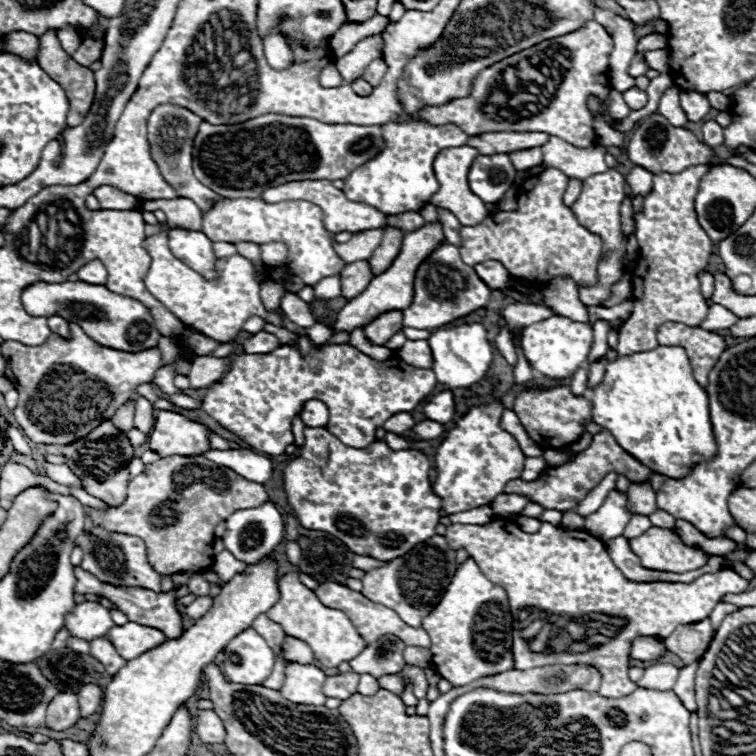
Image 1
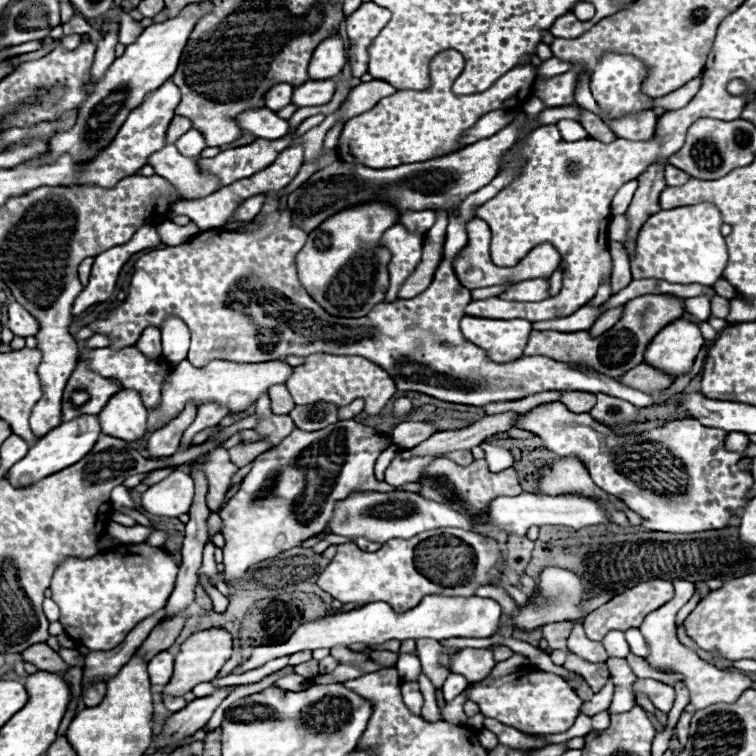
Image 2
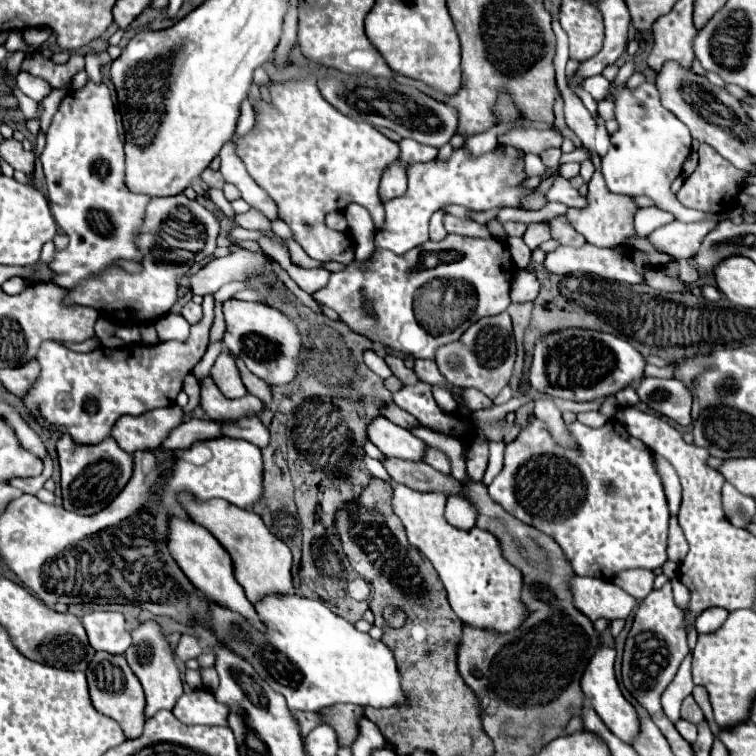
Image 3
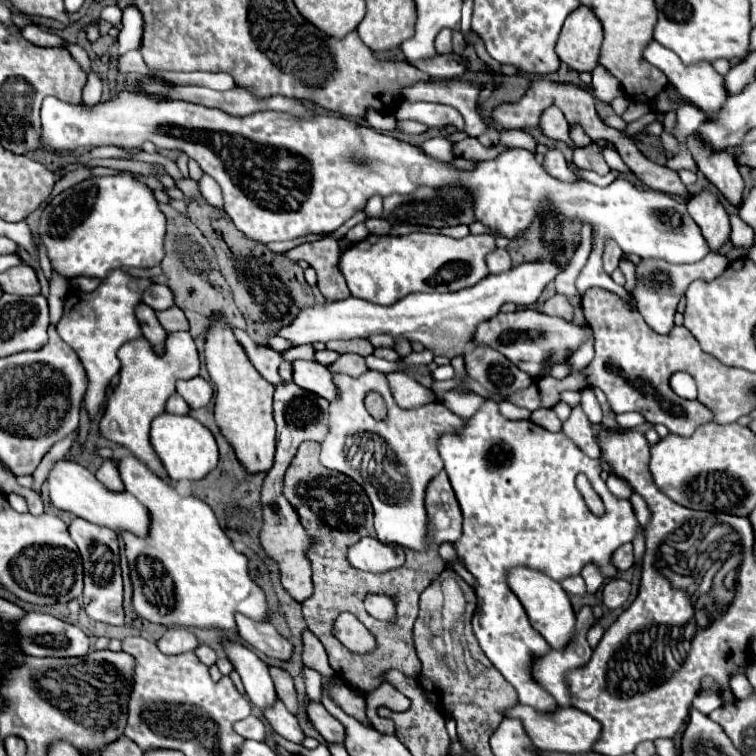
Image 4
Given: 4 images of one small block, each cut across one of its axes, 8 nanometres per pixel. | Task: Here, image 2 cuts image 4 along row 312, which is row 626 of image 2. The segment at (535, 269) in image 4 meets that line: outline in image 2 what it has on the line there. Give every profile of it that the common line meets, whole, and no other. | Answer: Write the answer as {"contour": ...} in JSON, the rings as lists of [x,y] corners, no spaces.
{"contour":[[[426,596],[420,600],[418,606],[410,608],[408,612],[394,612],[390,604],[386,602],[370,602],[358,610],[350,612],[338,612],[334,616],[326,616],[320,620],[312,620],[306,624],[300,624],[292,632],[292,636],[282,644],[264,644],[256,646],[252,656],[236,666],[232,674],[244,674],[248,670],[264,666],[268,660],[290,656],[302,650],[316,650],[316,648],[334,648],[334,646],[350,646],[354,642],[364,644],[384,644],[388,640],[418,640],[418,638],[434,638],[434,640],[446,640],[446,638],[490,638],[498,630],[502,608],[492,598],[480,598],[480,596]]]}

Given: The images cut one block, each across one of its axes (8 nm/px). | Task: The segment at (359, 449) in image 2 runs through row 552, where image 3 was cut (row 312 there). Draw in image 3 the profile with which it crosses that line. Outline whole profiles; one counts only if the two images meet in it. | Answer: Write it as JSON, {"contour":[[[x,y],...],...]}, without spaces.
{"contour":[[[240,300],[224,302],[224,318],[226,318],[224,344],[234,356],[246,362],[252,374],[256,374],[270,386],[288,384],[296,376],[300,334],[290,318],[286,318],[282,312],[262,302],[240,302]]]}

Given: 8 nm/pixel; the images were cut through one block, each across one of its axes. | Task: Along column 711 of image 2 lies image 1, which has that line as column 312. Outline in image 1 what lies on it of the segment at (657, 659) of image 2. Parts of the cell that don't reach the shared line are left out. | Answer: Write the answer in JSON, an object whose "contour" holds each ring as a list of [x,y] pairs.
{"contour":[[[286,660],[286,676],[278,692],[292,704],[322,706],[326,702],[322,692],[326,678],[328,676],[314,664],[298,664]]]}

